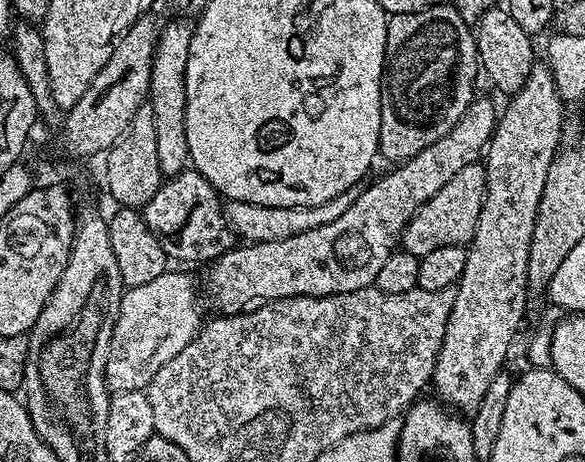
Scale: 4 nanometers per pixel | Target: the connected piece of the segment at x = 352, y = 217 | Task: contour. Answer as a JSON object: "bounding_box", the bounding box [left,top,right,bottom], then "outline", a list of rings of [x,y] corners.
{"bounding_box":[205,96,497,315],"outline":[[[482,96],[476,97],[471,106],[461,116],[461,120],[437,144],[429,144],[425,152],[417,152],[417,156],[408,158],[406,162],[391,168],[372,186],[364,185],[359,190],[357,200],[333,220],[333,224],[325,224],[321,228],[313,228],[309,232],[301,232],[297,236],[289,236],[289,240],[280,242],[256,242],[239,244],[226,250],[220,258],[206,267],[205,288],[218,313],[222,315],[244,313],[254,302],[275,301],[281,298],[296,298],[298,295],[341,295],[345,292],[361,291],[374,285],[377,272],[385,265],[385,260],[400,245],[403,230],[413,220],[417,211],[425,205],[461,168],[480,161],[484,157],[487,144],[495,132],[497,106]]]}

